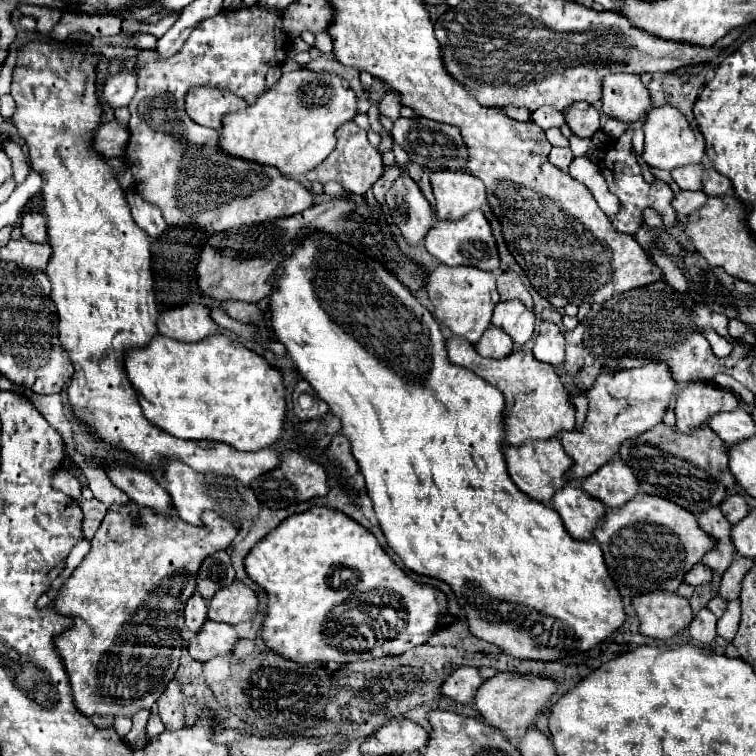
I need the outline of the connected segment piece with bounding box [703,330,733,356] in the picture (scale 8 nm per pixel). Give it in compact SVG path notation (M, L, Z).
M707 330L707 332L703 332L703 334L705 334L705 337L710 343L715 356L729 356L729 354L731 354L733 344L731 344L731 342L727 342L723 336L715 334L715 331L713 330Z

